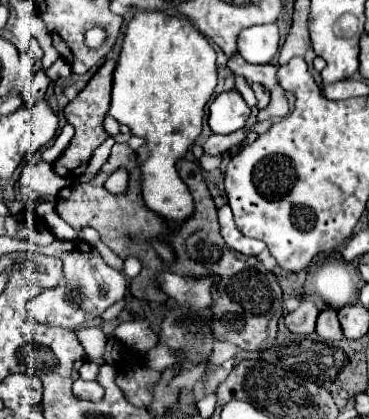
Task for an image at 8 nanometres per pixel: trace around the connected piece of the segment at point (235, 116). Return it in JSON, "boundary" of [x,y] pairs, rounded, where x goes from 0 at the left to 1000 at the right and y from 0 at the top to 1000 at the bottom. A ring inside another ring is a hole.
{"boundary":[[[626,212],[599,222],[572,251],[566,251],[566,303],[577,317],[631,317],[653,303],[664,303],[669,284],[680,274],[675,251],[659,241],[653,222]]]}

